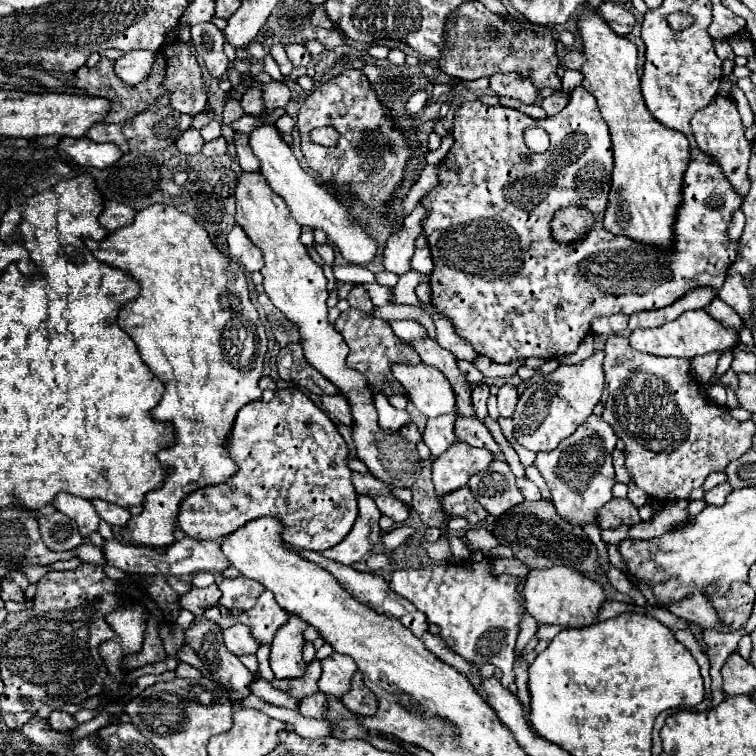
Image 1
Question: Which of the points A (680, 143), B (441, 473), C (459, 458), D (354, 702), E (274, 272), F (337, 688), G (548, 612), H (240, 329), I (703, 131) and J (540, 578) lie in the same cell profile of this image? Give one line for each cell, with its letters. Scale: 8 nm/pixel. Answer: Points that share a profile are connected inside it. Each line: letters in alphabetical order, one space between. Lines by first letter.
A
B C
D
E
F
G J
H
I

